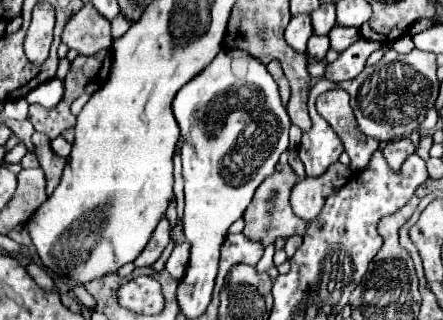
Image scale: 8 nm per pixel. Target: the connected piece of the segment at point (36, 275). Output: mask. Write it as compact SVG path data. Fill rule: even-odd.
M30 264L28 266L28 274L44 288L44 290L54 290L54 282L52 282L52 278L42 270L42 268L38 268L36 264Z

